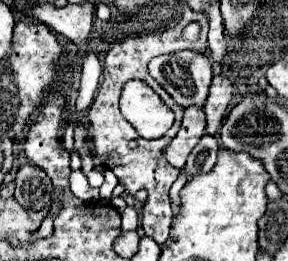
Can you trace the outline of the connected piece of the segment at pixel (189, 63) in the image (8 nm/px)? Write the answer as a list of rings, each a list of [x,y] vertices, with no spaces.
[[[192,49],[176,51],[176,53],[170,53],[170,55],[160,55],[160,57],[154,57],[150,61],[148,71],[174,97],[174,101],[180,107],[184,107],[184,109],[190,107],[190,105],[202,107],[206,103],[210,81],[212,81],[212,65],[210,65],[206,55],[192,51]]]

